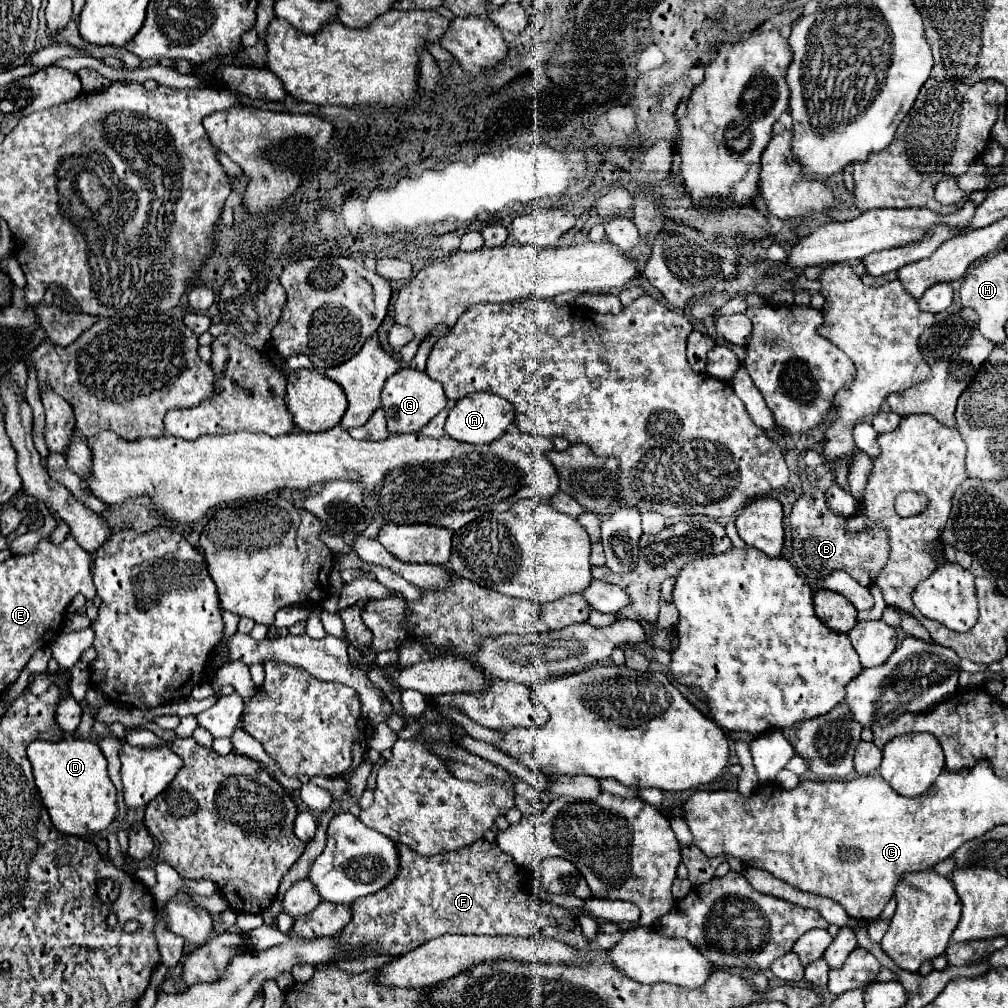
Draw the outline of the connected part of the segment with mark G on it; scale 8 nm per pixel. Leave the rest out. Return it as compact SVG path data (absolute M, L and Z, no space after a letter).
M409 366L401 368L399 372L391 374L385 380L385 386L381 390L383 410L387 418L387 428L393 434L405 434L405 432L419 432L435 414L445 410L447 398L443 394L443 388L437 380L429 378L427 372L413 370Z

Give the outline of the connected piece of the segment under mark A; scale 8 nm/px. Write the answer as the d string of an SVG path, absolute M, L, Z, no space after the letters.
M471 394L471 396L457 400L455 406L449 410L445 432L447 432L447 436L451 436L459 442L489 444L507 432L507 428L513 422L513 416L515 416L515 410L507 400L503 400L495 394Z

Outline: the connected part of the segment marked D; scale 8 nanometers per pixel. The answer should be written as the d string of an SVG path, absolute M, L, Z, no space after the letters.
M69 738L61 742L35 740L27 748L33 766L35 784L41 792L43 804L51 816L53 826L71 836L99 834L115 820L115 786L107 776L107 760L101 748L87 738Z

